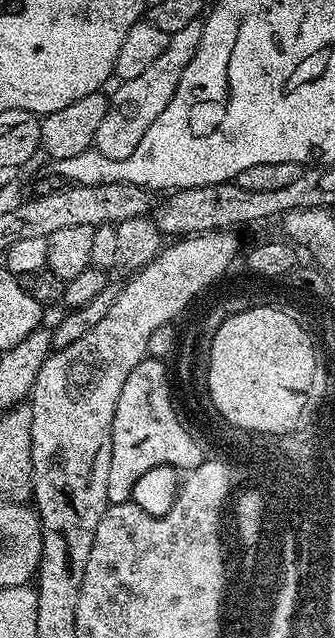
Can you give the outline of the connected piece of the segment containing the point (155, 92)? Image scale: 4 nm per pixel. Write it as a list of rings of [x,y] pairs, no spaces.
[[[200,20],[190,22],[190,26],[182,26],[182,30],[171,33],[166,42],[166,50],[139,78],[130,78],[119,85],[116,93],[111,93],[106,110],[106,118],[102,118],[102,126],[98,126],[95,147],[106,158],[125,160],[134,154],[134,146],[142,142],[142,134],[150,130],[150,122],[166,110],[170,98],[174,98],[174,90],[178,90],[178,82],[182,82],[182,73],[190,66],[190,58],[198,50],[198,42],[202,42],[203,23]]]

